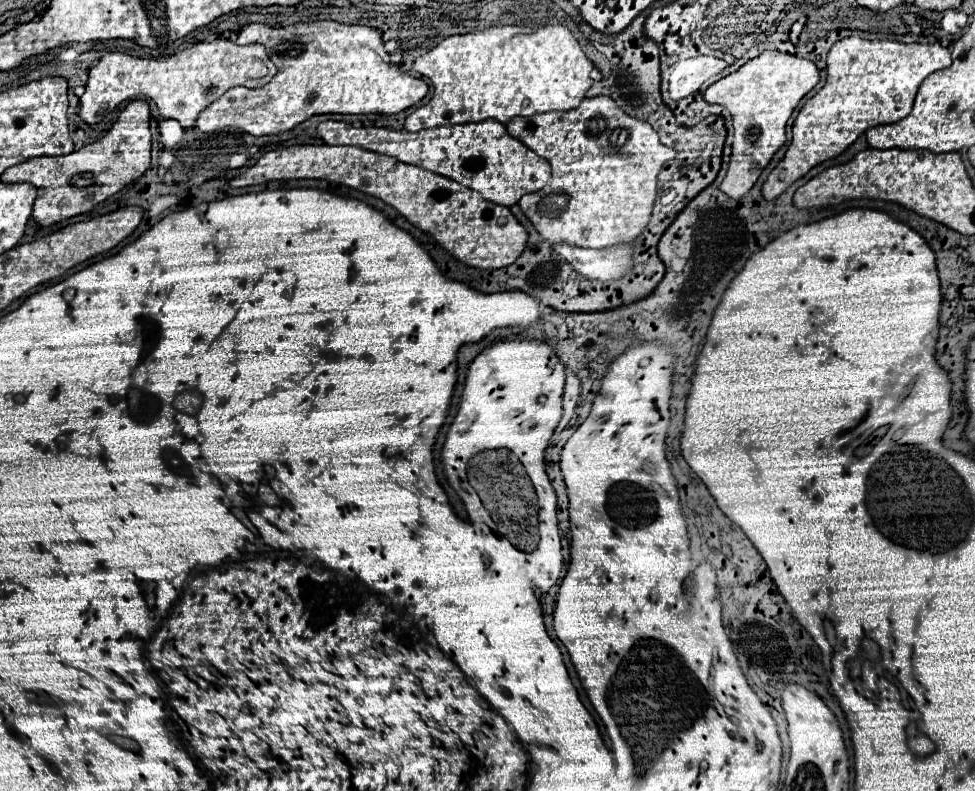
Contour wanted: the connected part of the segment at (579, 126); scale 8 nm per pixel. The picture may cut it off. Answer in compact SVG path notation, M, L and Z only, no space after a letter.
M611 96L583 98L579 108L567 112L513 118L507 124L507 132L551 162L551 180L539 192L525 194L519 200L523 214L551 246L569 244L579 248L609 248L637 238L651 218L651 206L657 198L657 174L667 160L675 158L675 150L659 142L659 136L649 122L625 114Z

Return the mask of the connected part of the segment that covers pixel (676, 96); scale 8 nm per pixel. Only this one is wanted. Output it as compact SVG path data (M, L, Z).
M695 56L677 62L669 78L669 96L673 100L681 100L697 92L707 78L721 74L725 66L727 62L715 56Z

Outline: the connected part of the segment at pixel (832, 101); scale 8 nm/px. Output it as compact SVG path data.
M849 36L833 44L827 56L827 82L809 98L793 124L791 146L763 184L763 198L773 200L815 164L839 156L871 126L891 124L911 112L919 84L935 70L951 64L951 52L941 44L903 44Z

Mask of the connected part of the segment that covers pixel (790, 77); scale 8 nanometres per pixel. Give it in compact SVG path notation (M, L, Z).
M763 52L743 64L737 72L713 82L705 90L703 98L707 102L725 106L735 122L735 140L729 170L725 180L719 184L723 194L737 200L751 190L773 154L785 144L785 124L791 112L817 82L819 70L811 60L783 52Z

